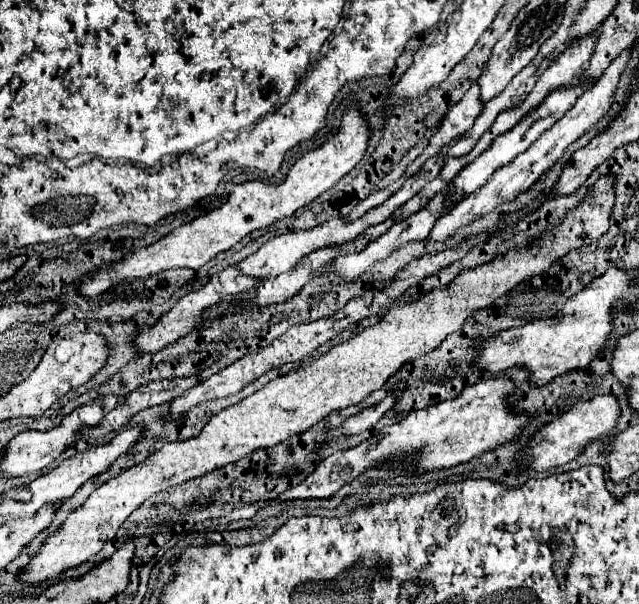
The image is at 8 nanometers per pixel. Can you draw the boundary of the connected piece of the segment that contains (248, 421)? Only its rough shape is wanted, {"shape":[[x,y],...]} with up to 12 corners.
{"shape":[[614,178],[540,246],[446,288],[108,478],[16,572],[88,562],[152,494],[362,402],[610,226]]}

